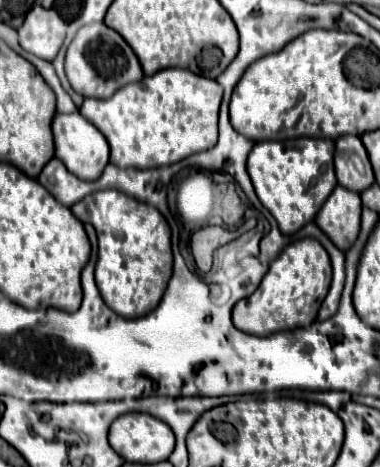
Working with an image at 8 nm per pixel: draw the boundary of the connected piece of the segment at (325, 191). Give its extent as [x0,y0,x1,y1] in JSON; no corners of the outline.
[247,137,335,235]

